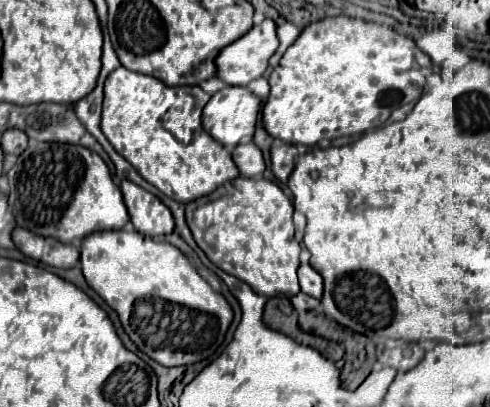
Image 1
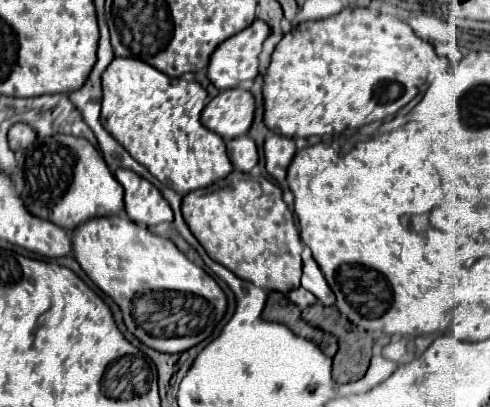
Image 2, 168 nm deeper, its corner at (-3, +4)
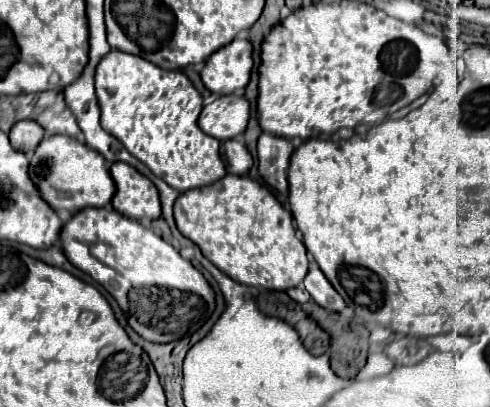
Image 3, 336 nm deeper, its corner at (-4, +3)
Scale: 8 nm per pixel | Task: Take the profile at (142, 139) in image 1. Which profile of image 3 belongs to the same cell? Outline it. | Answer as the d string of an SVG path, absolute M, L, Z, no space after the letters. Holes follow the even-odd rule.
M110 50L96 66L96 96L102 110L102 128L116 136L132 156L152 170L152 174L162 178L178 192L212 184L226 174L224 162L220 158L220 142L204 134L196 124L202 110L202 96L186 74L178 70L162 70L152 62L128 52Z

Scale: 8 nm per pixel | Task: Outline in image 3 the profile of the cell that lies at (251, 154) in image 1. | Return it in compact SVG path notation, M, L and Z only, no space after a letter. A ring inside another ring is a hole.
M226 140L222 146L224 146L222 152L224 152L224 160L226 160L226 170L230 174L244 174L250 170L252 156L242 142Z

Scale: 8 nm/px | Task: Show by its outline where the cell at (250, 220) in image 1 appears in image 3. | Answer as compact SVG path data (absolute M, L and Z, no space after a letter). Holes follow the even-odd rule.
M226 174L214 184L180 194L174 202L174 220L178 230L234 282L288 290L298 286L308 272L306 248L294 236L292 214L252 178Z

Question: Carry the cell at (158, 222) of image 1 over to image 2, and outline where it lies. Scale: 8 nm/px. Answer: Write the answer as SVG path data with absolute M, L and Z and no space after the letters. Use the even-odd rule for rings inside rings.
M117 169L115 177L125 189L125 211L131 221L145 227L155 227L163 221L173 221L173 211L169 203L147 179L139 177L129 169Z

